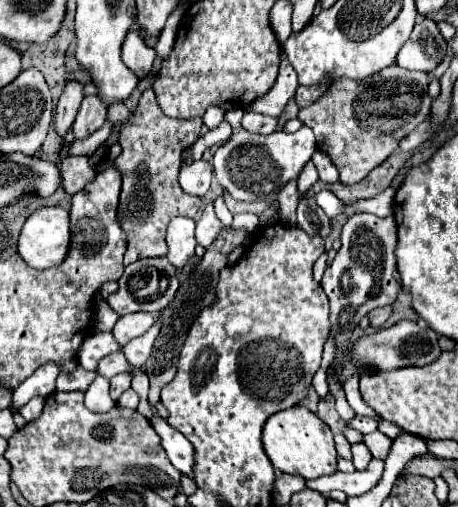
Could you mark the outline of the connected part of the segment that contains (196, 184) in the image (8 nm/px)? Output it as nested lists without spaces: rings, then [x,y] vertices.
[[[204,159],[194,161],[192,165],[182,165],[180,173],[178,173],[178,181],[180,187],[188,193],[188,195],[196,195],[202,197],[208,189],[210,189],[210,181],[212,181],[212,165]]]

